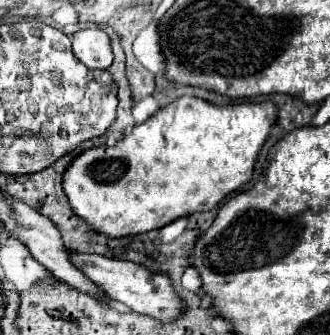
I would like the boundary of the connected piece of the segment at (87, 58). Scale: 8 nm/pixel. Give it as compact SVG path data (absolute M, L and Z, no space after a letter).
M91 27L75 33L73 53L89 69L107 69L113 63L113 49L109 35L99 27Z

